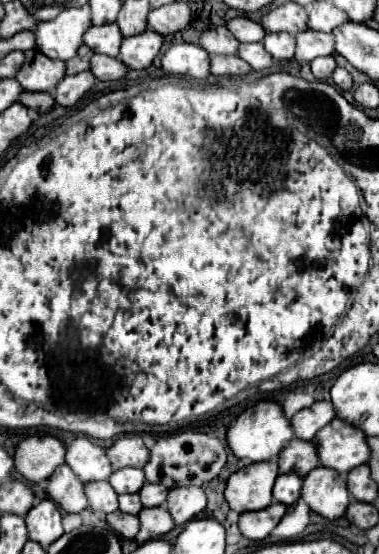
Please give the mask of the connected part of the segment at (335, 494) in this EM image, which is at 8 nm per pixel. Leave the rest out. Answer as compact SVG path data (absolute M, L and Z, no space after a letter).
M319 466L311 470L303 478L303 492L301 498L307 500L309 508L329 520L341 518L347 512L349 506L349 490L347 490L347 480L339 472Z

